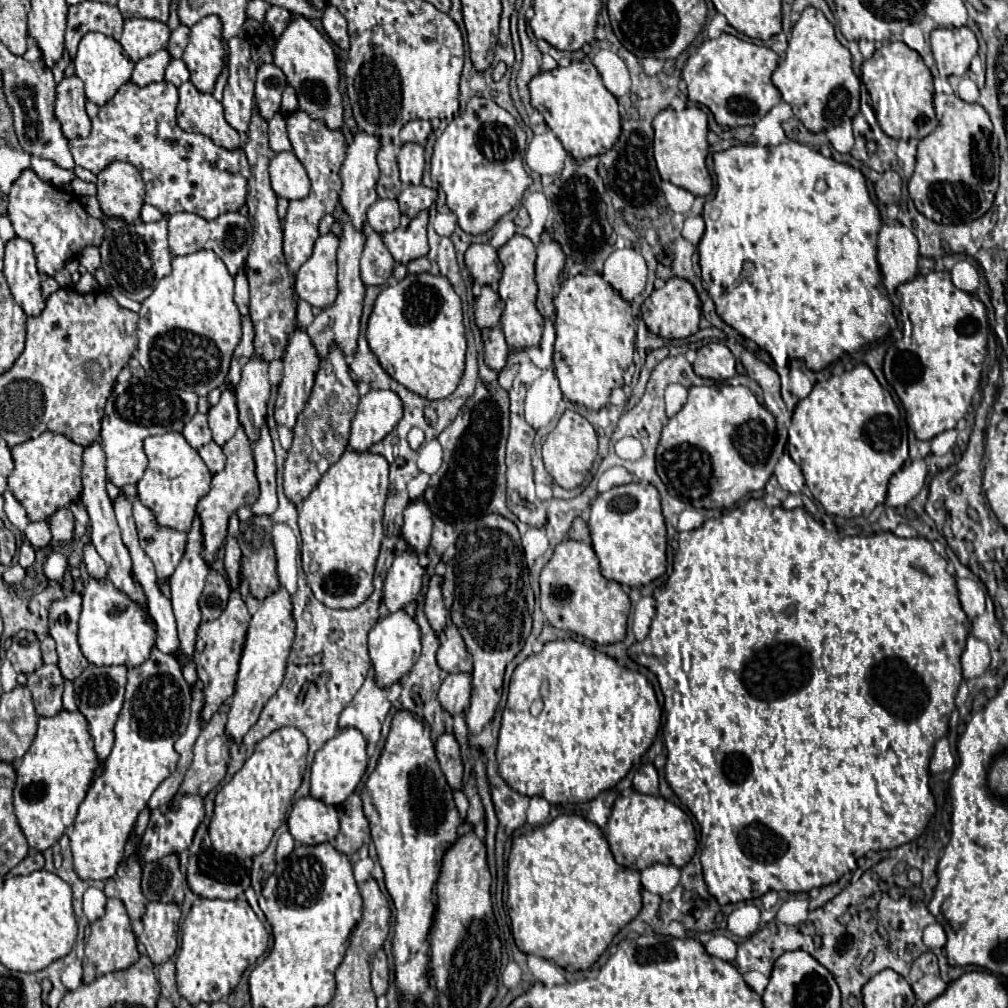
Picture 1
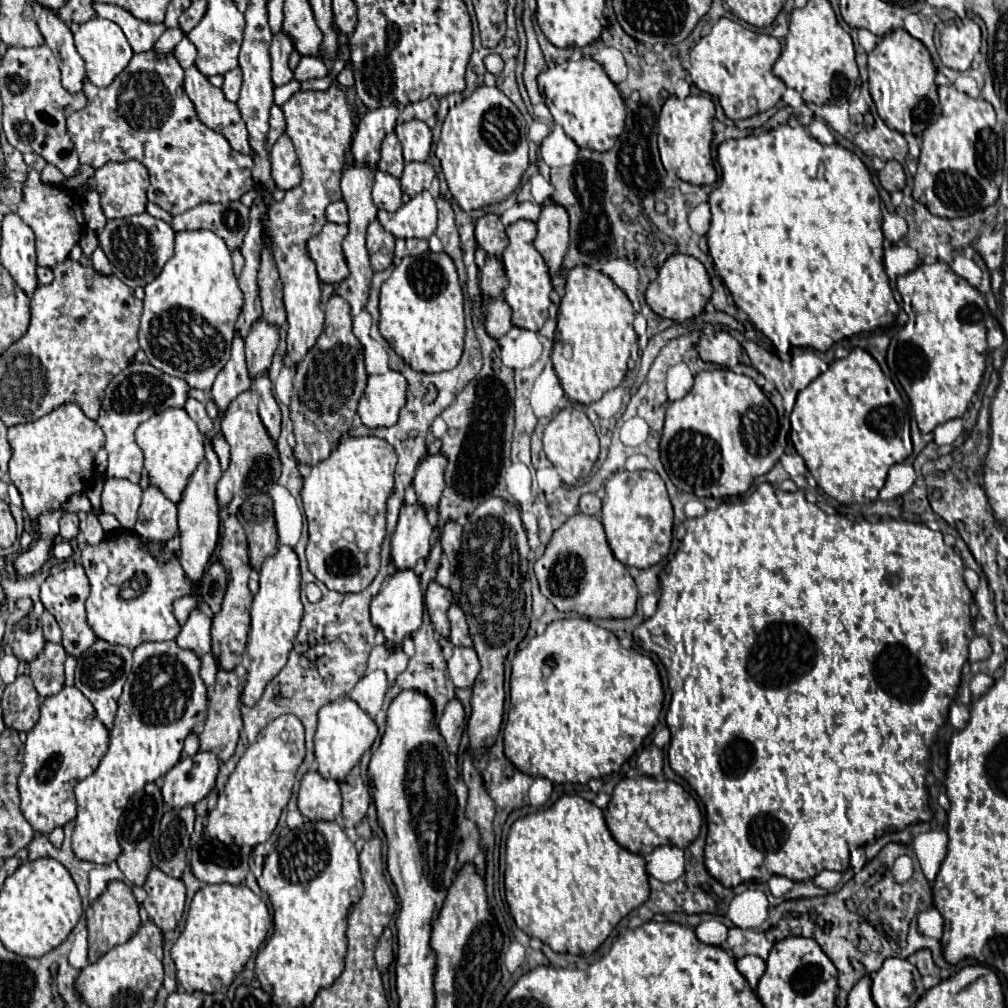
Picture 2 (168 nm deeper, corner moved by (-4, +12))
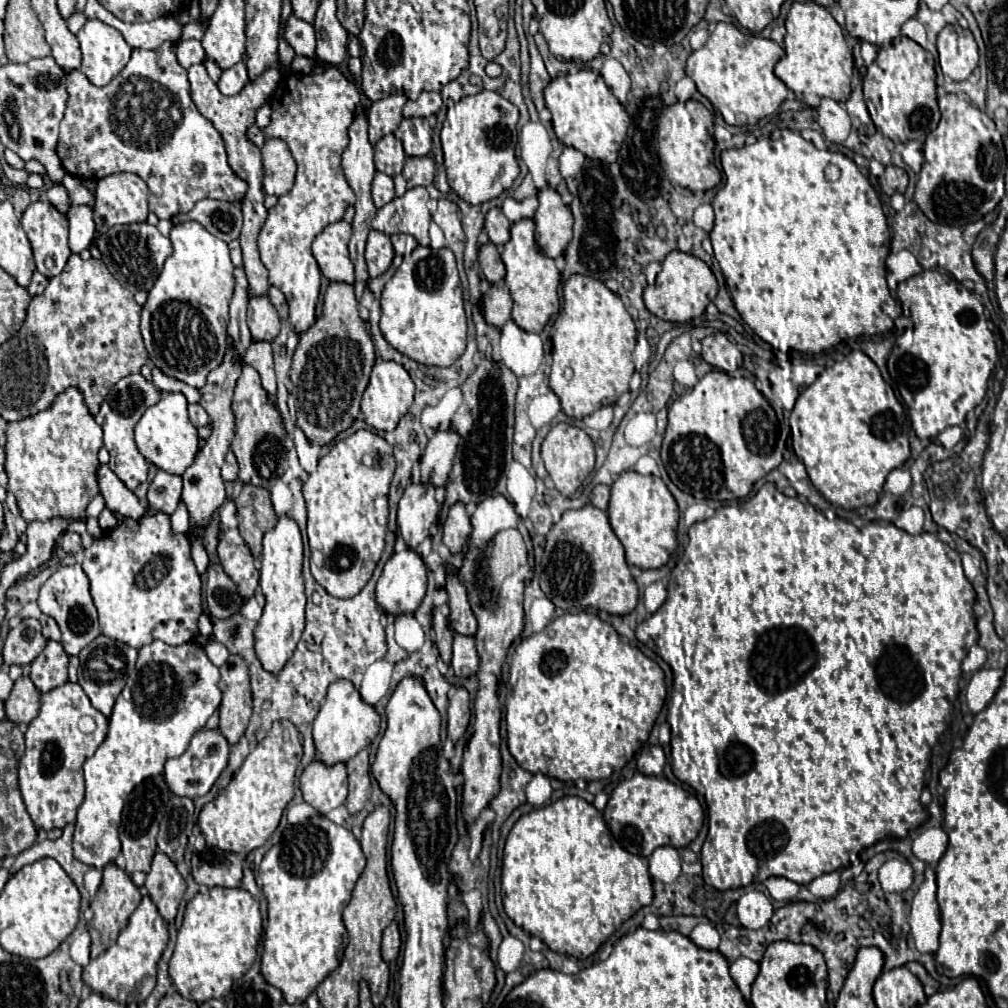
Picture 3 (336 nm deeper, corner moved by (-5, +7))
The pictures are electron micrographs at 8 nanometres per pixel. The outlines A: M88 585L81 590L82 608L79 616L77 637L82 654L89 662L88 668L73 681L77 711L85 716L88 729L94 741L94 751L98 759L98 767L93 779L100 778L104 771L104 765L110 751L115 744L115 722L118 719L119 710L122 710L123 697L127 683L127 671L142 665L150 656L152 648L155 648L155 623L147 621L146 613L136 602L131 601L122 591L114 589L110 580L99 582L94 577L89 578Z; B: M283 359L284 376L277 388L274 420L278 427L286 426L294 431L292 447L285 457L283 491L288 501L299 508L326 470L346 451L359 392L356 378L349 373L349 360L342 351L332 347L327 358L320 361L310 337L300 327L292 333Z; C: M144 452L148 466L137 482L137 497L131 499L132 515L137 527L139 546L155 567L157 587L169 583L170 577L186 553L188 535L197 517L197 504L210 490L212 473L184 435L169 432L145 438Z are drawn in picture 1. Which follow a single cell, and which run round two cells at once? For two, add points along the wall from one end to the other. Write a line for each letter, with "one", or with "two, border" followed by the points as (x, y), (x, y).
A: two, border (89, 665), (121, 664), (127, 670)
B: two, border (321, 361), (315, 372), (309, 398), (295, 421), (294, 430)
C: two, border (137, 496), (151, 511), (154, 520), (159, 525), (186, 533)

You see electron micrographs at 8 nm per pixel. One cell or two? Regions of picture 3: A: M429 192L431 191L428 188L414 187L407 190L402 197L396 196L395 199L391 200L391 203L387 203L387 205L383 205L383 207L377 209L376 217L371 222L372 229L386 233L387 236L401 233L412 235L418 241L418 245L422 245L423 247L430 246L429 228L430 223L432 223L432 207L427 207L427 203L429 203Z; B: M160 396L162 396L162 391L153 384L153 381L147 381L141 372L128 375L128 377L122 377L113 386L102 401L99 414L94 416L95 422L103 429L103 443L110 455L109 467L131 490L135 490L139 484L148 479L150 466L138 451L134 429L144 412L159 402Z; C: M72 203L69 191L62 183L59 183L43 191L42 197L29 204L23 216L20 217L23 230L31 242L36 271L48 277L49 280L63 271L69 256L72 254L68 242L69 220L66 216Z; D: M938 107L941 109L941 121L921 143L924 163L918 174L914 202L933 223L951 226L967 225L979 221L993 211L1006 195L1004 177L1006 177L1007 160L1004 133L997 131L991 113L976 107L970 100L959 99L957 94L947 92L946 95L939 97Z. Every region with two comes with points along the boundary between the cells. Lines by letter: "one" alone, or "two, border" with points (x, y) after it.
A: one
B: one
C: two, border (42, 196), (60, 212), (65, 214)
D: one

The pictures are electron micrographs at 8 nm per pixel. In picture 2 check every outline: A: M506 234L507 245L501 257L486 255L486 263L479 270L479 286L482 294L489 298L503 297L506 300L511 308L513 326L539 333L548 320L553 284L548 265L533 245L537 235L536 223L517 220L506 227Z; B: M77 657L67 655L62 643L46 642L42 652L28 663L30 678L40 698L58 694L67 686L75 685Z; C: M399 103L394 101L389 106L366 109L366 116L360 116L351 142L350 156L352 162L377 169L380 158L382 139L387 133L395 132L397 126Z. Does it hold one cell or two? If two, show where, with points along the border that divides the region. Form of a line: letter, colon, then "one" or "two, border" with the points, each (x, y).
A: two, border (501, 257), (500, 261), (506, 277), (506, 285), (502, 290), (503, 296)
B: two, border (67, 655), (63, 663), (65, 684)
C: one

